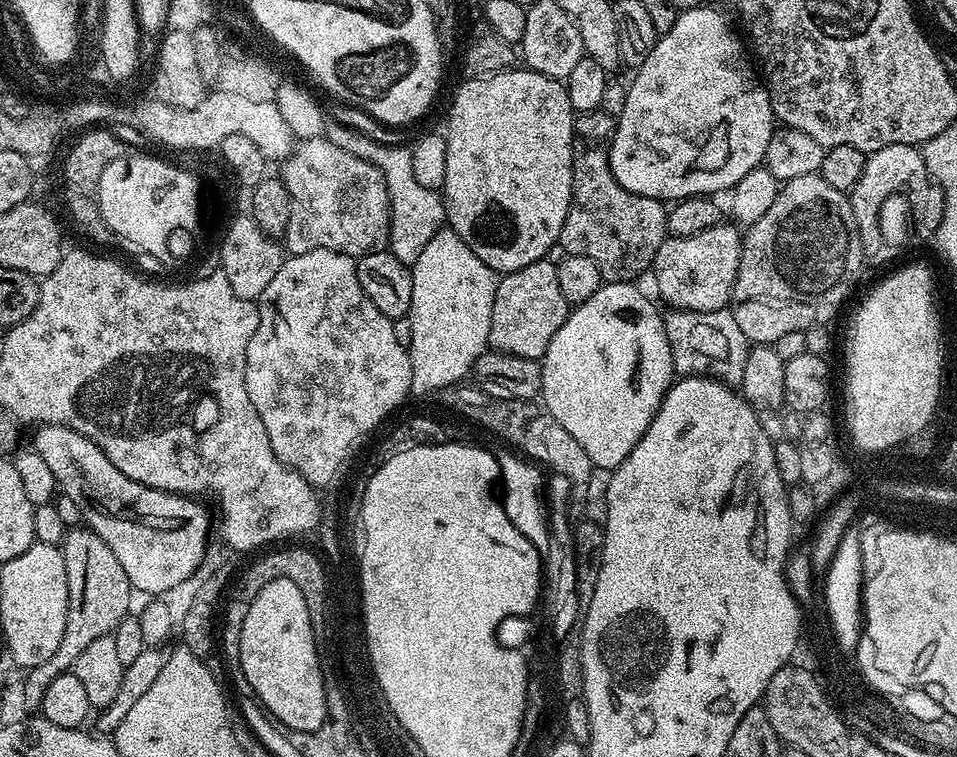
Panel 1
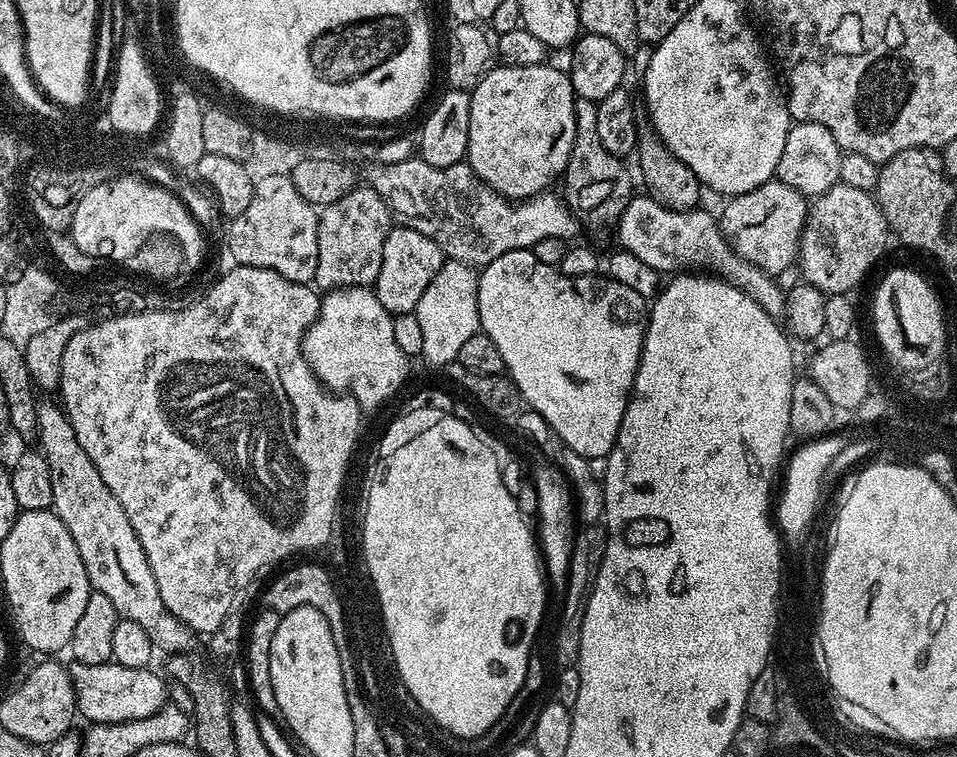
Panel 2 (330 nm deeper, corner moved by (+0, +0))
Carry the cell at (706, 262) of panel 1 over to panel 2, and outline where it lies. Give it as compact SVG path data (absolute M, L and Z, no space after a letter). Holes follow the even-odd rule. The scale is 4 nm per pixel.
M777 178L765 182L749 193L738 194L727 201L724 213L719 213L720 230L746 262L754 262L770 275L779 277L788 267L797 263L800 235L807 222L809 201L792 186Z

